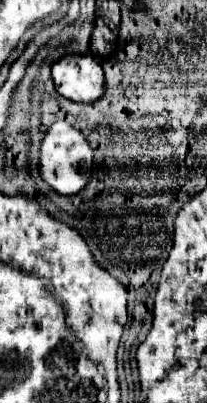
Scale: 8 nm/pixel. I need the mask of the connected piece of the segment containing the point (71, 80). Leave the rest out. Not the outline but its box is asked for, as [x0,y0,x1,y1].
[52,53,104,103]

